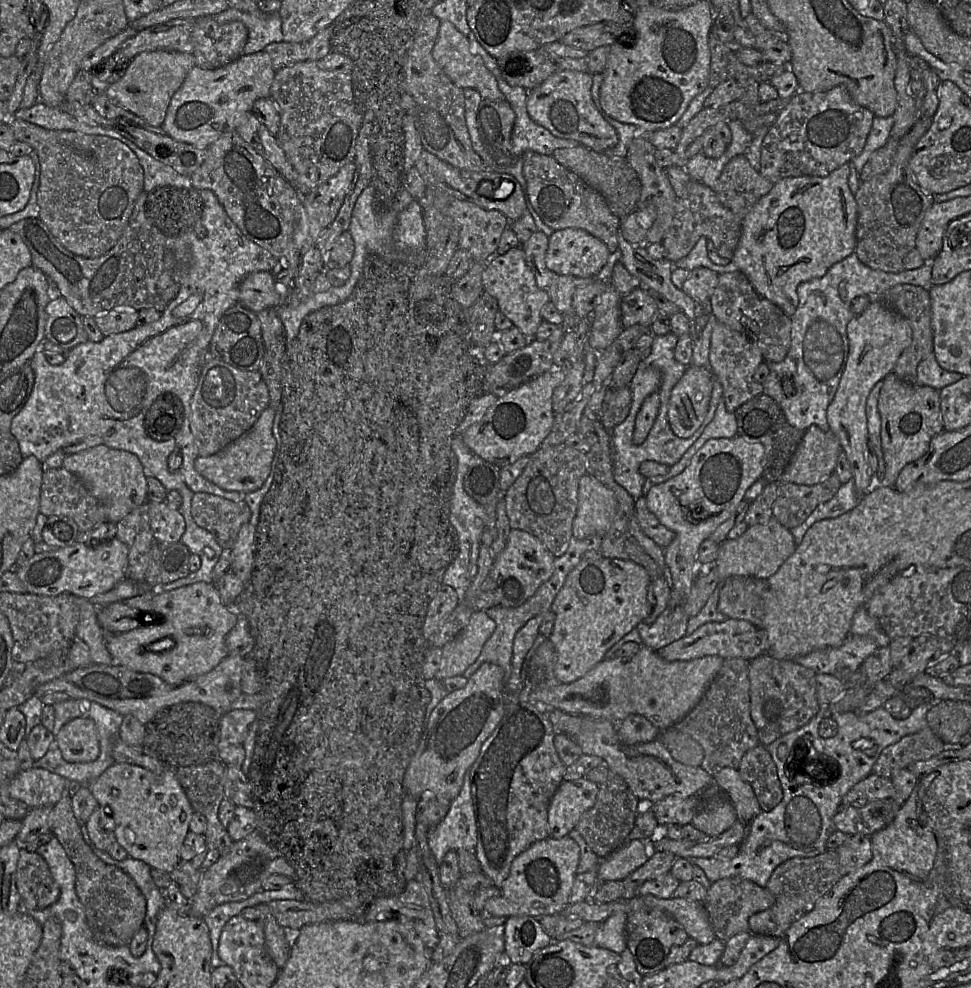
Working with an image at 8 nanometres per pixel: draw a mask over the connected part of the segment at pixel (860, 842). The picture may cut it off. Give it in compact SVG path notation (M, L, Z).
M849 835L848 839L835 850L839 858L841 876L864 866L872 859L870 837L867 835Z

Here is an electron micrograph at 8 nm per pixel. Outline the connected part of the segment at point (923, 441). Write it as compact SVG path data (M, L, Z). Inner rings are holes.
M893 372L883 380L878 398L881 418L881 445L885 471L881 485L893 487L905 465L922 457L929 449L931 439L943 430L939 391L917 383L908 383Z

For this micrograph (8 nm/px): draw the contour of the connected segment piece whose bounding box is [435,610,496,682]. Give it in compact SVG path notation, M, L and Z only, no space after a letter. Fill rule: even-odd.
M475 610L461 633L441 648L442 661L435 679L442 682L462 675L477 660L495 628L495 622L485 611Z

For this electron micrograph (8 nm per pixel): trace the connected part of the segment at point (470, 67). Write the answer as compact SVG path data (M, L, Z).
M441 21L439 35L433 48L433 57L452 82L462 88L477 90L482 99L501 101L505 99L495 76L485 66L482 58L471 52L469 38L449 21Z

